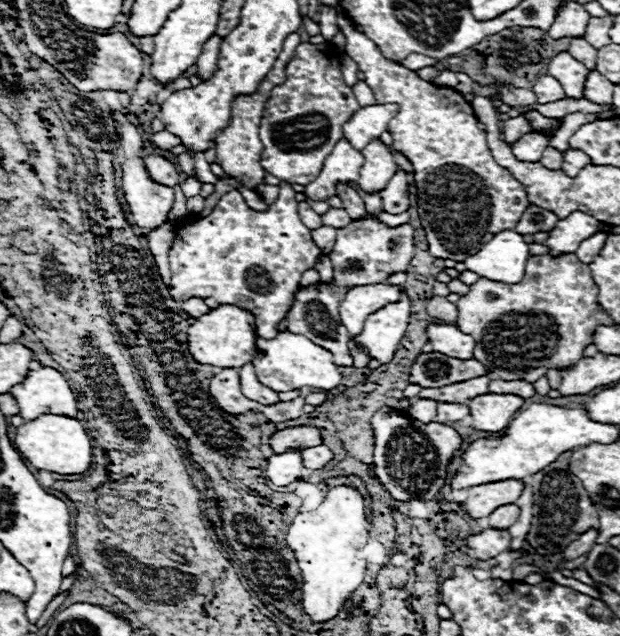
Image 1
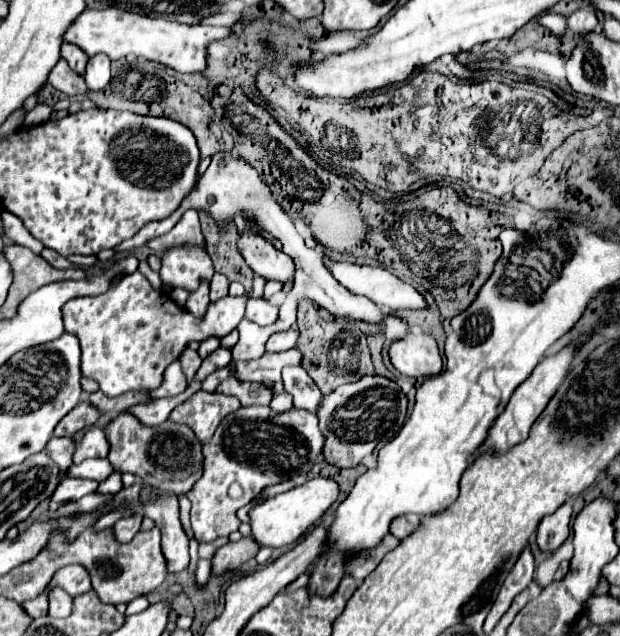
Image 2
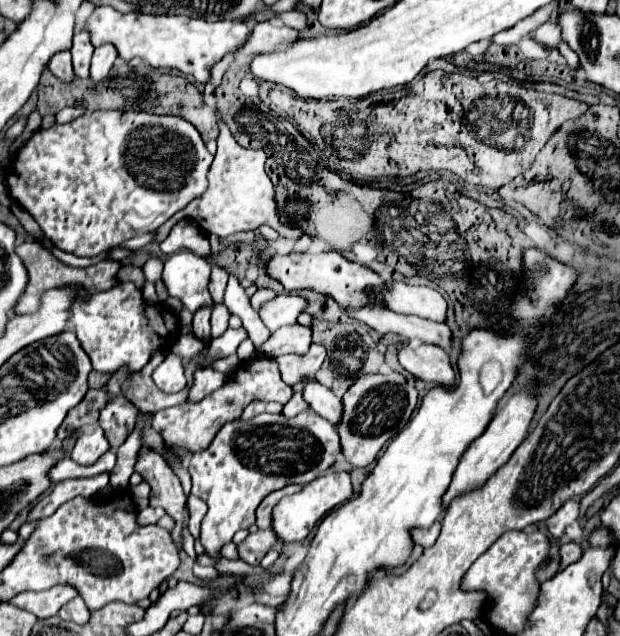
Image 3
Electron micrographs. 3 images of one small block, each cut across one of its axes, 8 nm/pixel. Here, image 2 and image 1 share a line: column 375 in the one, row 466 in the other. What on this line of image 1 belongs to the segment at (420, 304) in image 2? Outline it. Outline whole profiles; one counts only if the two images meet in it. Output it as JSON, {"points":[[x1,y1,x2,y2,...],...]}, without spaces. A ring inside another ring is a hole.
{"points":[[298,450,274,454,266,466,266,476,276,486,288,486,290,482,294,482,298,478,309,477,312,473,313,470,302,466,302,458,300,458]]}

